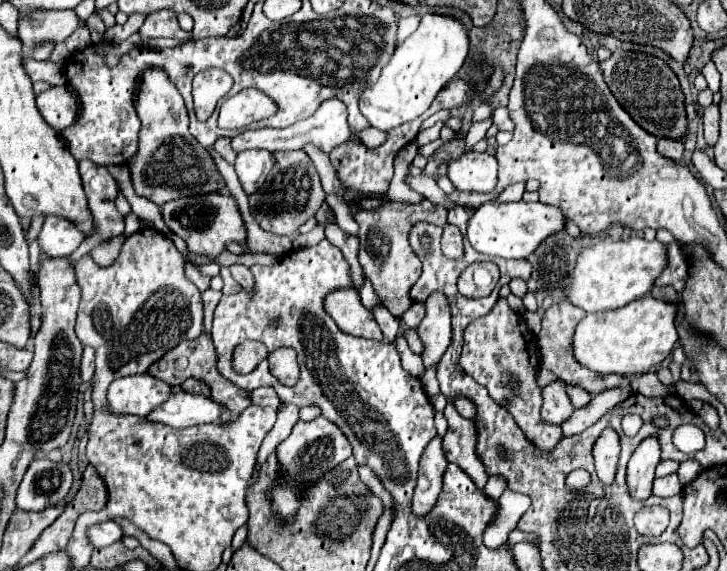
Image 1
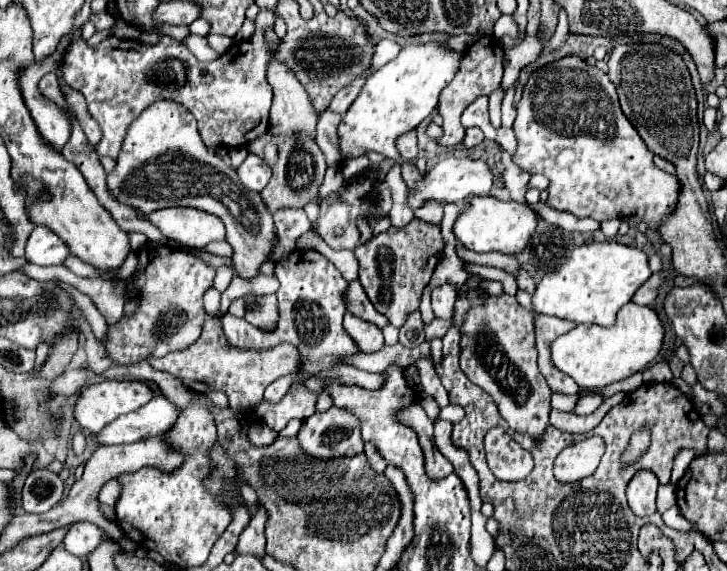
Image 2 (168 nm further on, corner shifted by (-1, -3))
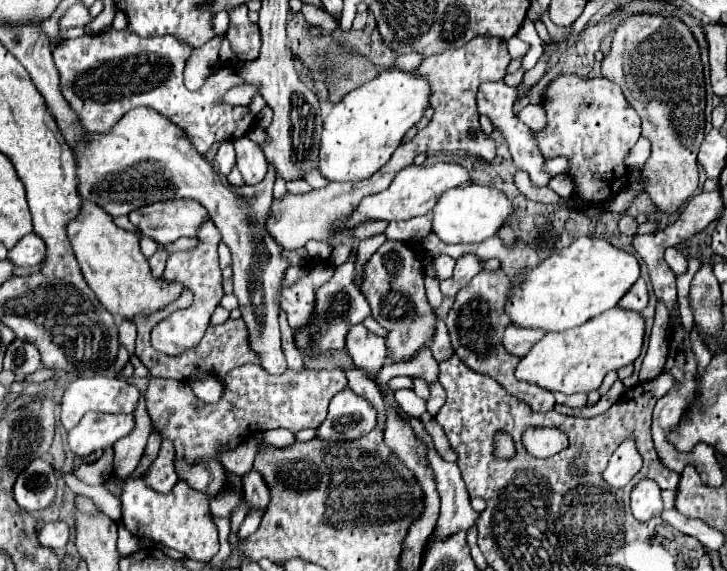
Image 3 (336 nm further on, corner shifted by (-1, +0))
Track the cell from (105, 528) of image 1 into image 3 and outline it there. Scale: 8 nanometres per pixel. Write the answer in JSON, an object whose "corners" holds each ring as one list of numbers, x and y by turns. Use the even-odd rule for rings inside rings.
{"corners":[[61,520,47,522,37,528,37,542,45,548,61,550,69,542,69,538,71,538,71,528]]}

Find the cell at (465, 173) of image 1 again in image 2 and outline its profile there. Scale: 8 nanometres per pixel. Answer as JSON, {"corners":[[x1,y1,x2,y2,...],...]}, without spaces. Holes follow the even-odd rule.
{"corners":[[449,157,439,161,431,171,425,173,423,181,417,185,415,191,409,191,409,207,421,207,425,201,435,199,439,203,461,203,467,195,489,195,493,185,493,171,489,169,489,165,481,159,457,159,457,157]]}

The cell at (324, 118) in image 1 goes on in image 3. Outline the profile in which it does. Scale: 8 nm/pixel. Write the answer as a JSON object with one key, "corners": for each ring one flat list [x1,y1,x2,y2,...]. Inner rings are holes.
{"corners":[[413,218,405,222,393,222,387,226,385,236,391,240,403,240,407,244,417,244,429,234,429,220]]}

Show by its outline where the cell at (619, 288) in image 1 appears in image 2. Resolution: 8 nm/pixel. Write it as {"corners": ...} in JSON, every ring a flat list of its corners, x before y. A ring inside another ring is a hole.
{"corners":[[617,241,579,245,573,249,573,255,565,265,543,277,533,295,533,305,541,315,555,315,575,323,613,327,617,311,631,301,635,291,649,277,649,259,639,247,623,245]]}

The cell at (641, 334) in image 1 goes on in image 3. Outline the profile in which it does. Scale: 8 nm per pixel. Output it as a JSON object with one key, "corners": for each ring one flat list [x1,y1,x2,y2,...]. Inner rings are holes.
{"corners":[[611,308,593,320,569,330,545,334,515,368,515,378,549,392,577,394,597,390,609,370,633,364,641,352,645,336,645,322,641,314]]}

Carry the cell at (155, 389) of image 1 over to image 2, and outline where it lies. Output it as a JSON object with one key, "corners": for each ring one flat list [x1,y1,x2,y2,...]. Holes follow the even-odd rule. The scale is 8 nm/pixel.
{"corners":[[103,379,103,381,95,381,87,387,83,387,81,397,75,405,75,417,87,433,97,433,101,427,109,425,111,421,115,421,121,415,137,411,139,407,143,407,151,399,153,399,153,391,145,381,125,381,125,379,121,379,121,381,113,379,111,381,111,379]]}

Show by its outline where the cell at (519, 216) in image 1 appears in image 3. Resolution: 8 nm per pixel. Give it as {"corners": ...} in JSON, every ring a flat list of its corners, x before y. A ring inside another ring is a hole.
{"corners":[[465,184,441,194,431,212,431,232,437,234,445,244,475,244,497,234,511,212,511,202,497,188]]}

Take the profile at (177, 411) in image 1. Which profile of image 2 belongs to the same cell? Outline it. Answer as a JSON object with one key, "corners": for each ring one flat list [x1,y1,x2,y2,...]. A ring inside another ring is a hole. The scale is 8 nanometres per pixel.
{"corners":[[157,395,139,411,123,415,109,423,109,427,103,427,97,435,93,435,93,441,97,441,97,445,117,445,157,437,169,431,179,417,181,409,165,395]]}

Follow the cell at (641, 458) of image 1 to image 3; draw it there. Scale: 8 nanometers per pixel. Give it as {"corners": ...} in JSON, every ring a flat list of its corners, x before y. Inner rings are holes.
{"corners":[[641,480,631,492,631,510,639,522,649,522,663,512,661,488,653,480]]}

